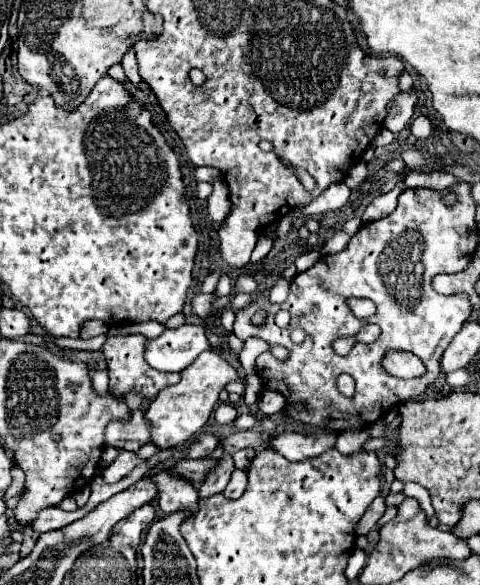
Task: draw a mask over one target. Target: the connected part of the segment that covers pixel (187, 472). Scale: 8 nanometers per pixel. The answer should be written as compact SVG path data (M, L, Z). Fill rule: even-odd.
M205 457L205 459L181 459L173 467L173 471L189 477L189 481L193 481L193 483L201 483L205 479L207 471L213 467L213 463L217 463L217 459L209 459L209 457Z

